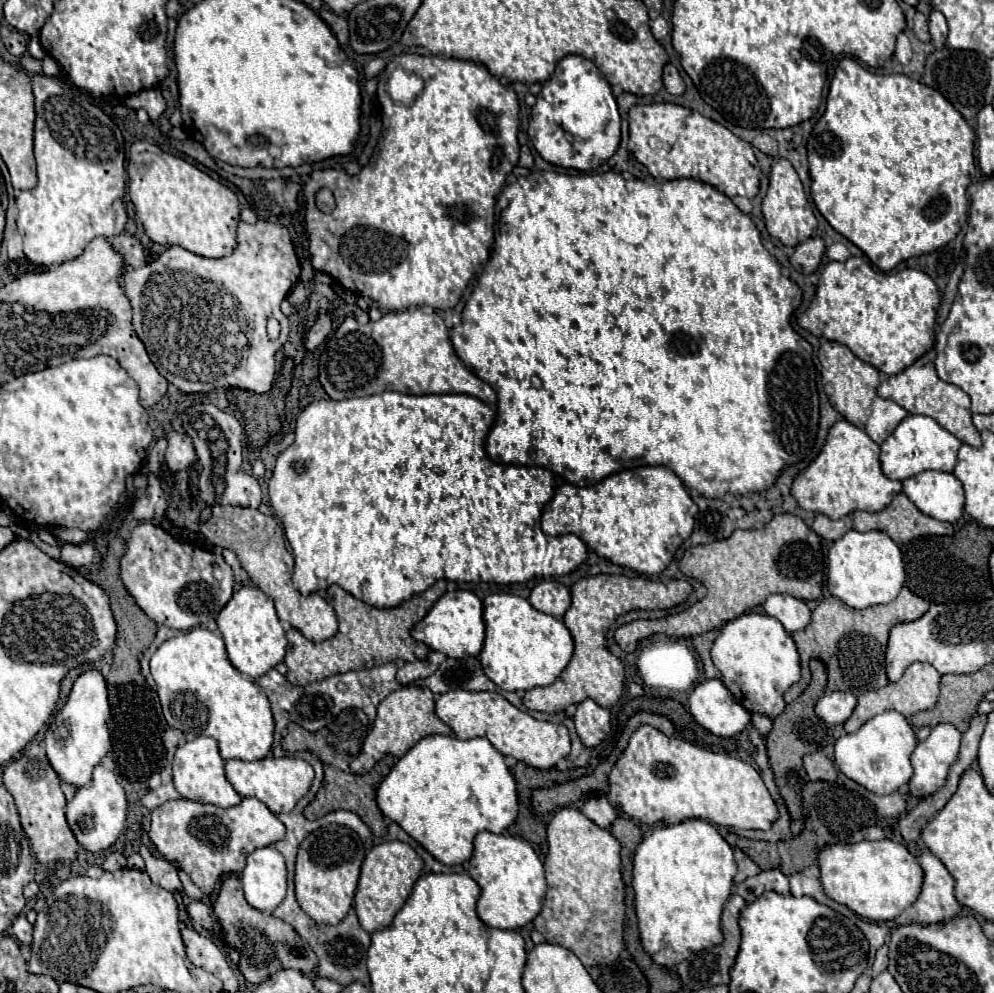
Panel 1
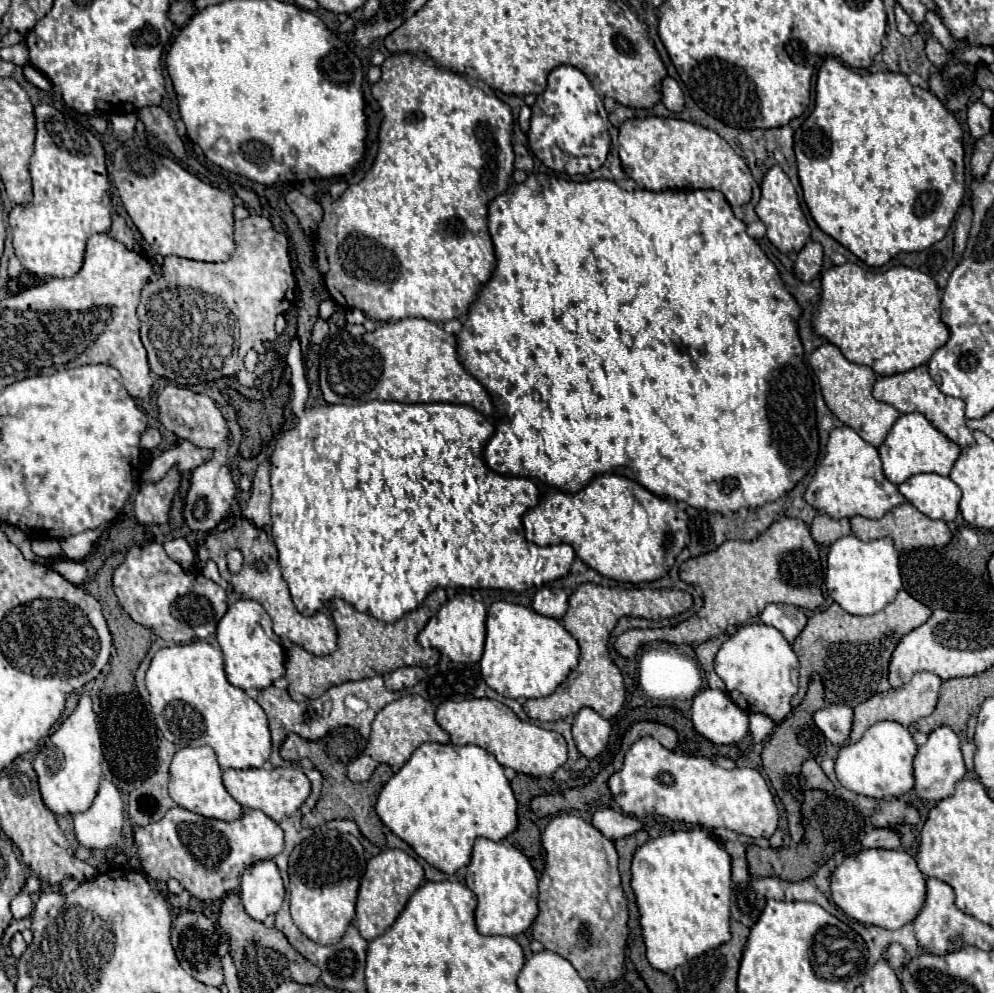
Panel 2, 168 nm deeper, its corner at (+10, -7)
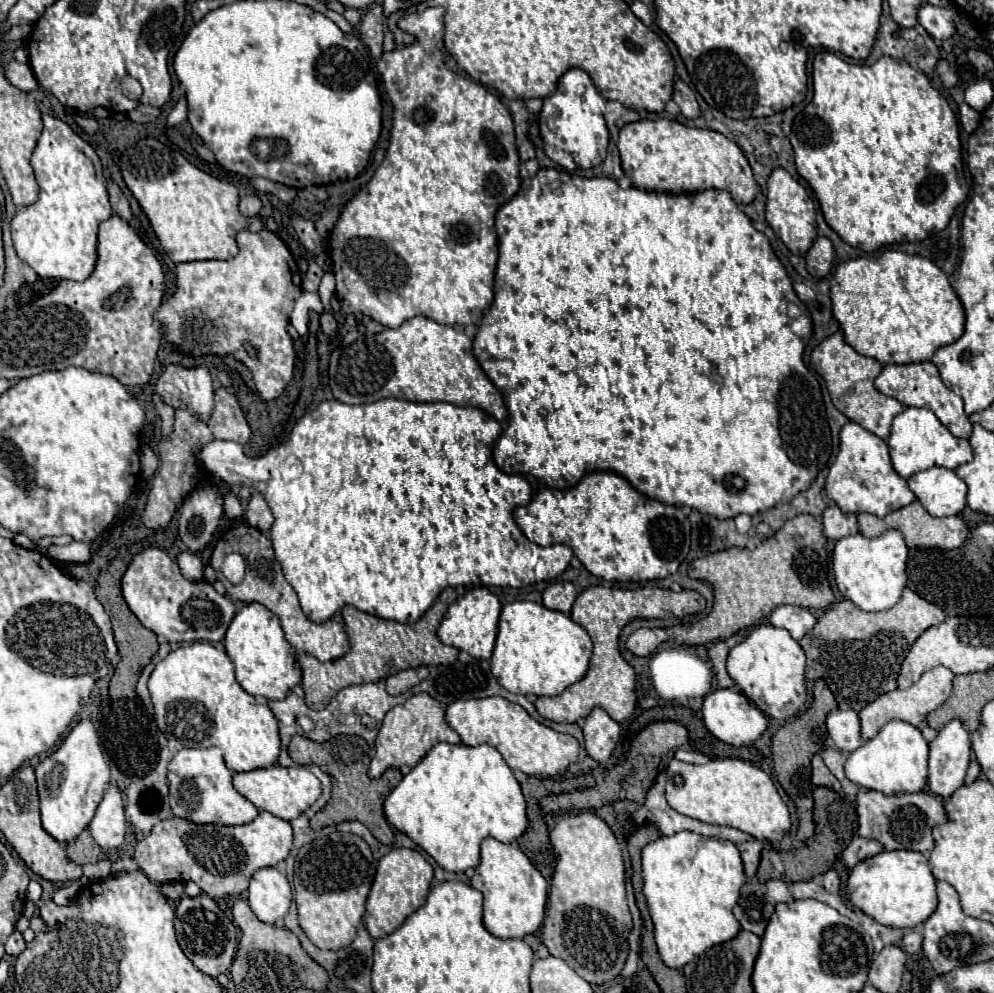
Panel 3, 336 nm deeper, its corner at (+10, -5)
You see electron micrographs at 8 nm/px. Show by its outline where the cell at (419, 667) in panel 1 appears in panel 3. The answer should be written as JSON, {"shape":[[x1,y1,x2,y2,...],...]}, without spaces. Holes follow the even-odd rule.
{"shape":[[419,666,419,668,409,668,409,670,401,670,393,676,387,678,387,692,397,696,397,694,403,694,407,692,411,686,419,684,423,678,427,678,427,668,425,666]]}

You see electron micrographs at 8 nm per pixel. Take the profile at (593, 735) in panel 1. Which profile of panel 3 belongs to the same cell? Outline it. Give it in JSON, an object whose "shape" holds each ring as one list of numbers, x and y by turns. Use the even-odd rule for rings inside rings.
{"shape":[[595,708,583,720,581,730,587,754,597,762,609,760,619,740,619,724,613,718,609,718,609,714,603,708]]}

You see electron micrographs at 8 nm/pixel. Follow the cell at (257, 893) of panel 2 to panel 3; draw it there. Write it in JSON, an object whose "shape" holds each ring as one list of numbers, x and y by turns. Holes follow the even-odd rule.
{"shape":[[275,866,257,870,249,882,249,906,261,922,275,924,279,922,289,906,293,894,283,872]]}

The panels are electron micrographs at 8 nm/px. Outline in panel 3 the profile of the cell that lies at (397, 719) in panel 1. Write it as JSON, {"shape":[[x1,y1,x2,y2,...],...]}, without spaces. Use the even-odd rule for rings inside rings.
{"shape":[[425,692,415,694,413,698,391,708,385,714,377,740,375,740,375,758,371,760,367,774,369,774,369,778,379,778,389,766,395,766,395,768,415,766,437,742,459,744,461,738,453,728,447,726,445,718,443,718,443,708,437,700,433,700]]}

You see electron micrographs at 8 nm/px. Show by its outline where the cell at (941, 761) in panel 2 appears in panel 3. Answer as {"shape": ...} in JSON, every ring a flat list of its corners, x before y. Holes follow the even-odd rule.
{"shape":[[959,720,947,722,939,734,929,742,929,778,927,786,931,794,943,800,963,786,969,766,971,740]]}

